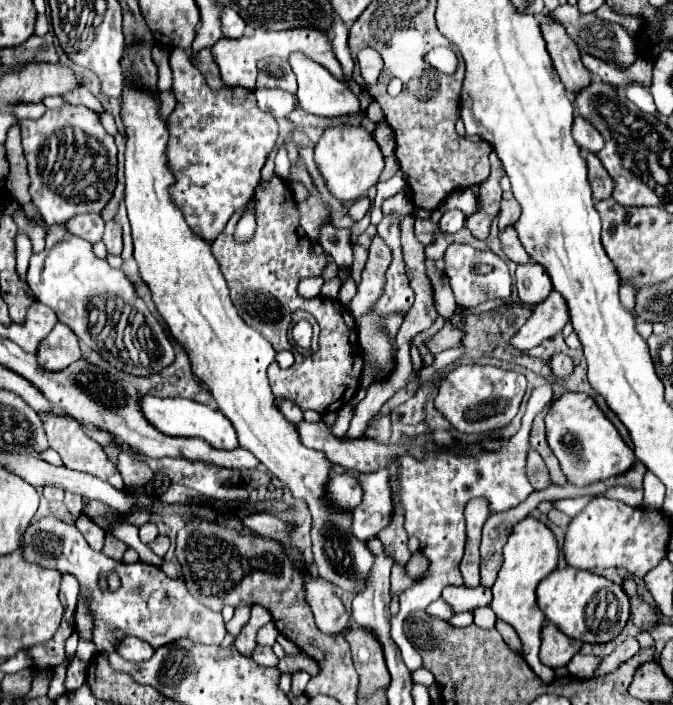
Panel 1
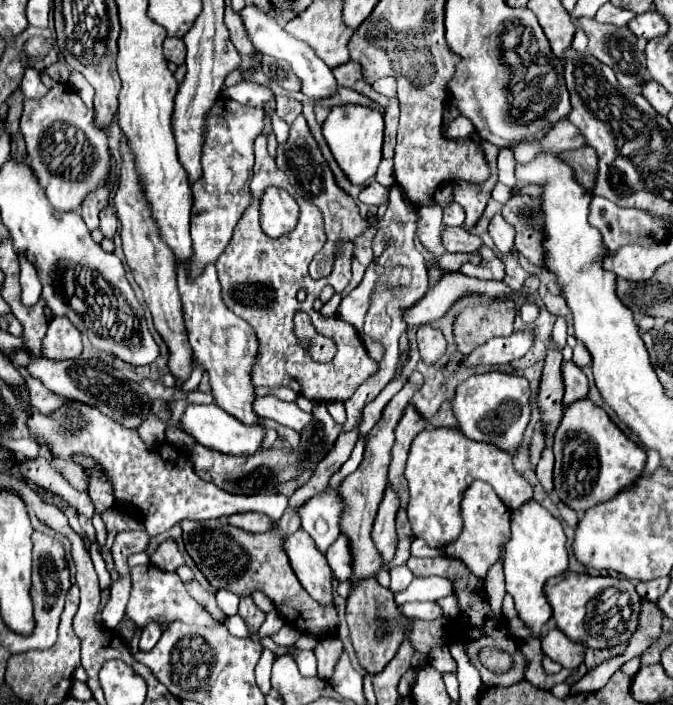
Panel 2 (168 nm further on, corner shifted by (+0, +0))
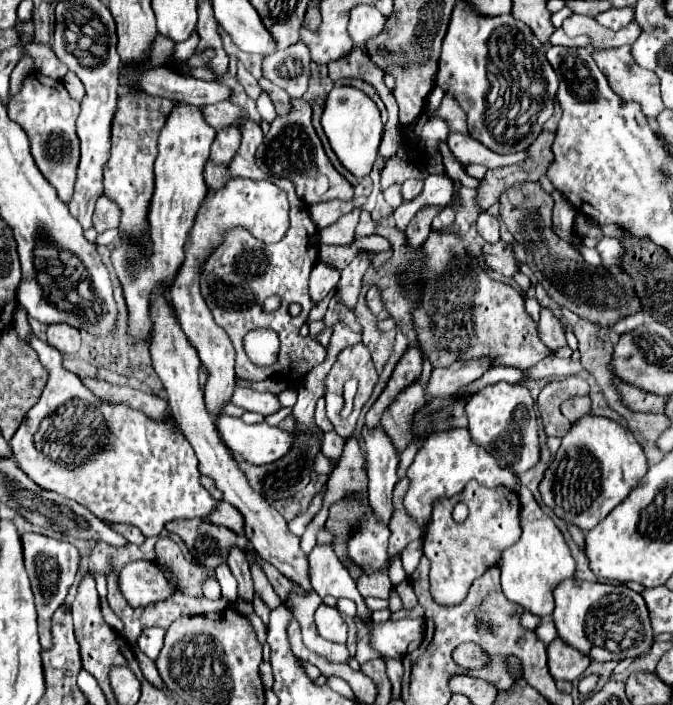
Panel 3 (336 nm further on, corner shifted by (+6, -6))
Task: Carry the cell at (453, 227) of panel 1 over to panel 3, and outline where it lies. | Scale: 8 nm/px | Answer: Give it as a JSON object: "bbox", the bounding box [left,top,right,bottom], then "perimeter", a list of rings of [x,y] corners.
{"bbox":[432,207,454,231],"perimeter":[[[444,207],[432,221],[434,231],[450,231],[454,225],[454,211],[450,207]]]}

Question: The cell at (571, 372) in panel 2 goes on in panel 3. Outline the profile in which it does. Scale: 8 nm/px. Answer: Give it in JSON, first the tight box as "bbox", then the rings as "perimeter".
{"bbox":[562,397,590,423],"perimeter":[[[578,397],[578,399],[570,399],[562,405],[562,413],[570,423],[576,423],[578,419],[590,415],[590,397]]]}

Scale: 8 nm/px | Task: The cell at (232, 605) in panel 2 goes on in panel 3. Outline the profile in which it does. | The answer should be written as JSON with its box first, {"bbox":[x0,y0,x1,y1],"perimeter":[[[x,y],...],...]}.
{"bbox":[214,565,238,601],"perimeter":[[[220,565],[214,573],[216,573],[216,579],[218,579],[220,587],[222,587],[222,593],[224,593],[230,601],[234,601],[238,591],[236,591],[236,579],[234,579],[230,567],[228,567],[228,565]]]}

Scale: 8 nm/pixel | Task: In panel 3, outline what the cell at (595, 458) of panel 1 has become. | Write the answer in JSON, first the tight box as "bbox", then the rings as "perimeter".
{"bbox":[538,415,646,531],"perimeter":[[[588,415],[574,423],[562,437],[562,445],[550,467],[544,471],[538,491],[556,517],[580,527],[582,531],[590,531],[630,495],[646,471],[646,455],[630,429],[612,419]]]}

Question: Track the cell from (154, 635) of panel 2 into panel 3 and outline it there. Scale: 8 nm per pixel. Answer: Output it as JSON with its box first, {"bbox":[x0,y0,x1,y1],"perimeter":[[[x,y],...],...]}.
{"bbox":[138,627,166,661],"perimeter":[[[146,627],[138,639],[138,647],[142,653],[146,653],[152,661],[156,661],[160,649],[162,649],[162,643],[164,643],[164,635],[166,635],[166,629],[162,627]]]}

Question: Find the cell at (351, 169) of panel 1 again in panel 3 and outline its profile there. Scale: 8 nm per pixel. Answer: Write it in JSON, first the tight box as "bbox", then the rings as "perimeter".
{"bbox":[322,87,382,177],"perimeter":[[[334,87],[326,99],[322,127],[328,135],[328,141],[342,161],[342,165],[352,171],[356,177],[364,177],[370,173],[372,163],[378,155],[380,139],[382,139],[382,121],[376,103],[360,89],[354,87]]]}

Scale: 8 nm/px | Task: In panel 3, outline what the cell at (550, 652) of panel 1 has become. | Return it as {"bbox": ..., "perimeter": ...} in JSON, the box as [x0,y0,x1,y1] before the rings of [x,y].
{"bbox":[548,639,590,681],"perimeter":[[[554,639],[548,645],[548,667],[554,679],[576,681],[590,665],[590,657],[582,655],[578,649],[566,645],[562,639]]]}

